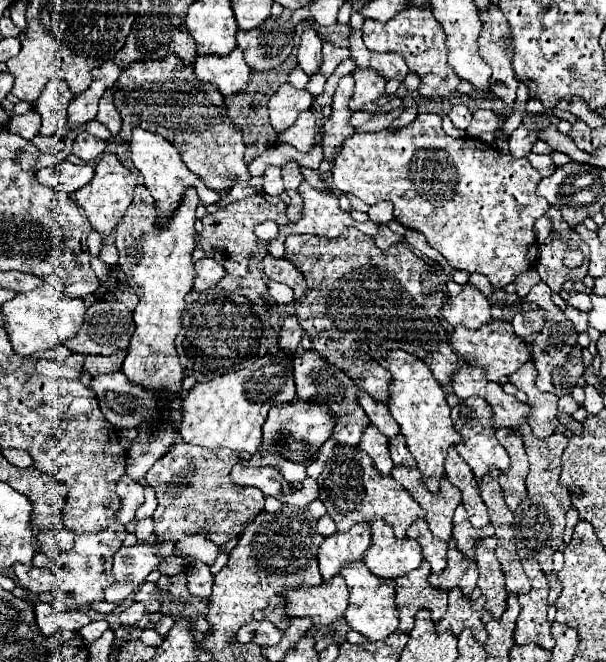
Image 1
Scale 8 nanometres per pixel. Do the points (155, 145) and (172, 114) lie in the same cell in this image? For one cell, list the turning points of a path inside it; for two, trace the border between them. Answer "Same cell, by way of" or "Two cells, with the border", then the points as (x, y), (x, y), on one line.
Two cells, with the border (128, 143), (130, 142), (133, 128), (137, 126), (144, 128), (146, 131), (154, 132), (177, 148), (183, 162), (199, 178)

